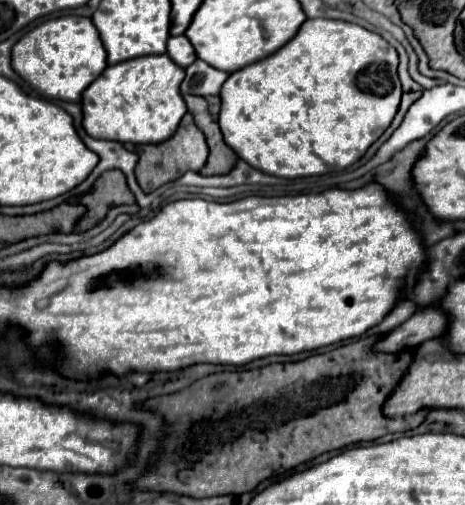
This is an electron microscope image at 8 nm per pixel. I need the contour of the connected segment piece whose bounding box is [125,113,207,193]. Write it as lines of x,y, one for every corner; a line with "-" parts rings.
189,113
183,117
179,129
175,131
173,137
169,137
169,141
163,141
163,143
157,143
157,145
125,145
125,147
139,155
139,161
137,161
137,167
135,167
135,177
137,177
139,187
145,193
151,193
157,187
179,179
187,171
199,171
207,161
205,137
195,127
193,117

